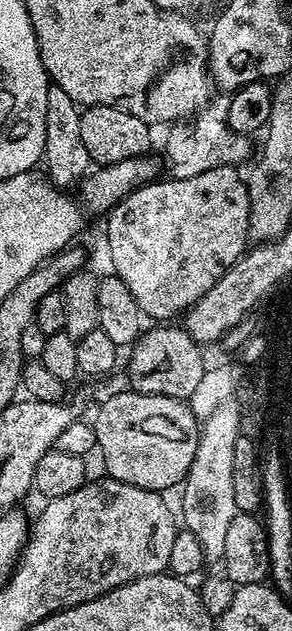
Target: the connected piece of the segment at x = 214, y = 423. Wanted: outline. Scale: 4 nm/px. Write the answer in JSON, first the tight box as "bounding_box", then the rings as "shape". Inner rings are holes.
{"bounding_box":[181,399,241,563],"shape":[[[224,399],[202,423],[195,459],[181,486],[182,523],[201,540],[204,557],[210,563],[222,561],[226,531],[233,516],[238,514],[233,493],[233,463],[240,426],[241,412],[236,403],[232,399]]]}

